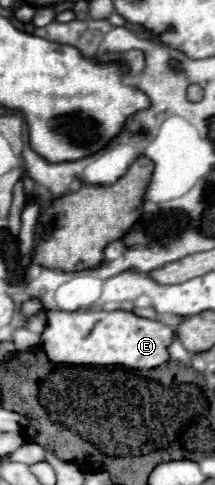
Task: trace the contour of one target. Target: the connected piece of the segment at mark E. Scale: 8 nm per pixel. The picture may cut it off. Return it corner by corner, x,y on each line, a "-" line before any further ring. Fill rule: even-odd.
46,311
46,327
40,343
52,363
70,365
124,365
130,369
152,369
168,361
168,345
174,341
174,329
160,321
138,317
130,311

